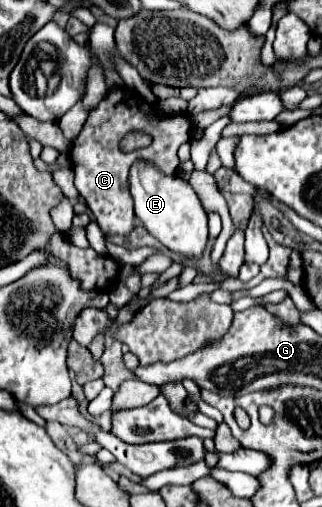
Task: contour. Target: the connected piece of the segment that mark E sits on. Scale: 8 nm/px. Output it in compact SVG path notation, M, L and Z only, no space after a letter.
M135 162L129 180L135 200L135 216L149 230L149 234L155 236L171 252L181 254L189 260L199 260L209 240L209 218L191 184L187 180L179 180L179 176L167 176L157 166L145 162Z

